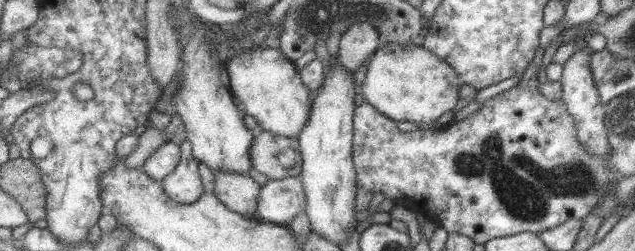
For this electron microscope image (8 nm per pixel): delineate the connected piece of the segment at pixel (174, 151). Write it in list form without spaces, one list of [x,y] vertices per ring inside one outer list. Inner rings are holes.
[[[180,141],[166,143],[151,156],[145,166],[145,172],[155,180],[163,183],[170,174],[173,174],[179,164],[183,162],[183,149]]]

